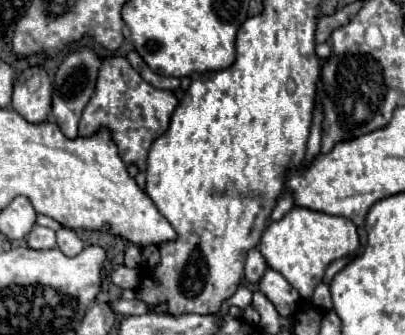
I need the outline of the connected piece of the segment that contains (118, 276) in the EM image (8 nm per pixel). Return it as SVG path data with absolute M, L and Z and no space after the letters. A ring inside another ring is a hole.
M115 266L111 272L111 282L119 288L135 288L139 284L139 270L127 266Z

